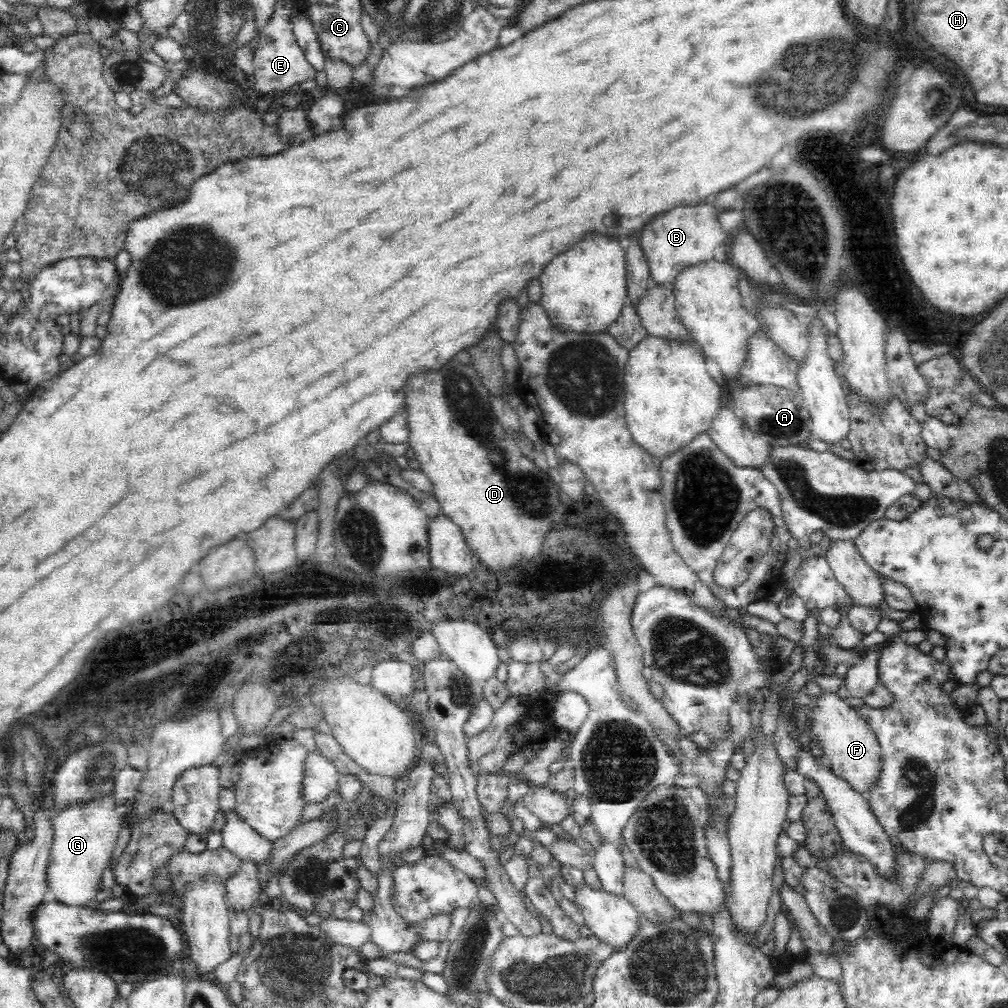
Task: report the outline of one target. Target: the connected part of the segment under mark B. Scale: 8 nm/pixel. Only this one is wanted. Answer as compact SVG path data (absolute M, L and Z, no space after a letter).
M714 205L688 206L688 208L673 208L668 212L654 217L640 231L640 248L646 257L651 275L651 283L669 289L676 282L685 267L714 259L716 249L727 240L727 235L718 223Z

